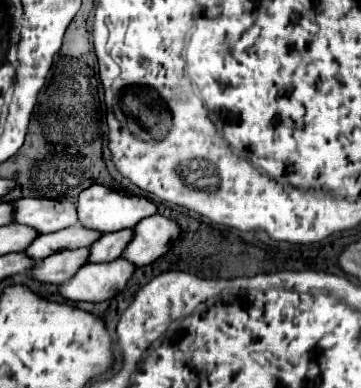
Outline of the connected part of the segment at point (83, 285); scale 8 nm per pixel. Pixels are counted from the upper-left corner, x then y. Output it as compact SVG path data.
M128 259L88 263L72 279L60 285L60 293L70 301L106 301L126 287L134 271L136 265L130 265Z

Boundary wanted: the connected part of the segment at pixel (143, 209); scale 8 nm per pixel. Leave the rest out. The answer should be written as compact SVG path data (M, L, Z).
M92 185L86 191L82 191L78 195L76 207L78 207L80 225L90 227L90 229L98 229L102 233L112 233L112 231L120 231L126 227L134 227L134 223L140 223L140 219L146 219L146 217L158 213L158 207L154 201L140 197L140 195L128 195L128 193L112 191L104 185Z

